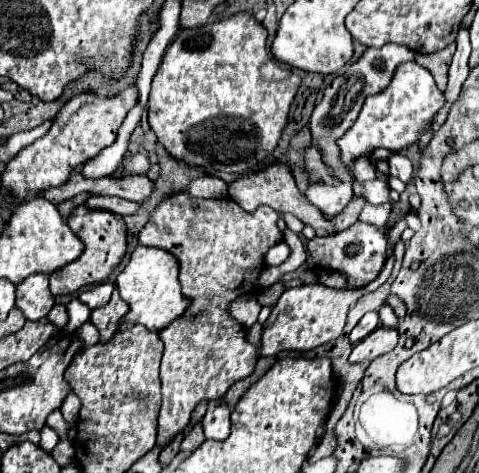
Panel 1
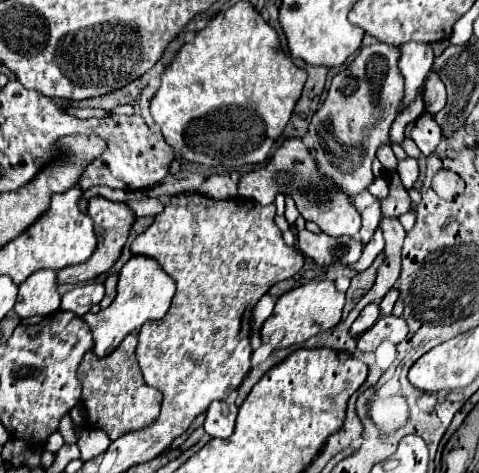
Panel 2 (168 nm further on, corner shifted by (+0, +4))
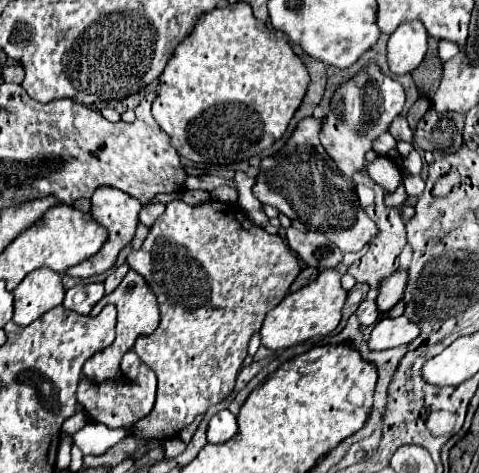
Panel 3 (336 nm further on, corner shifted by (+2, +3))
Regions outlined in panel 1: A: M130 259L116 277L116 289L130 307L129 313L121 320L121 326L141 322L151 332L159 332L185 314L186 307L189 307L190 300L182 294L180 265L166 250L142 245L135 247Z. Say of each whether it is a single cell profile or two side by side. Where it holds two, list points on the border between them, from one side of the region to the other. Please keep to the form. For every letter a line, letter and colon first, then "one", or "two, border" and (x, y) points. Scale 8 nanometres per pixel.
A: one

